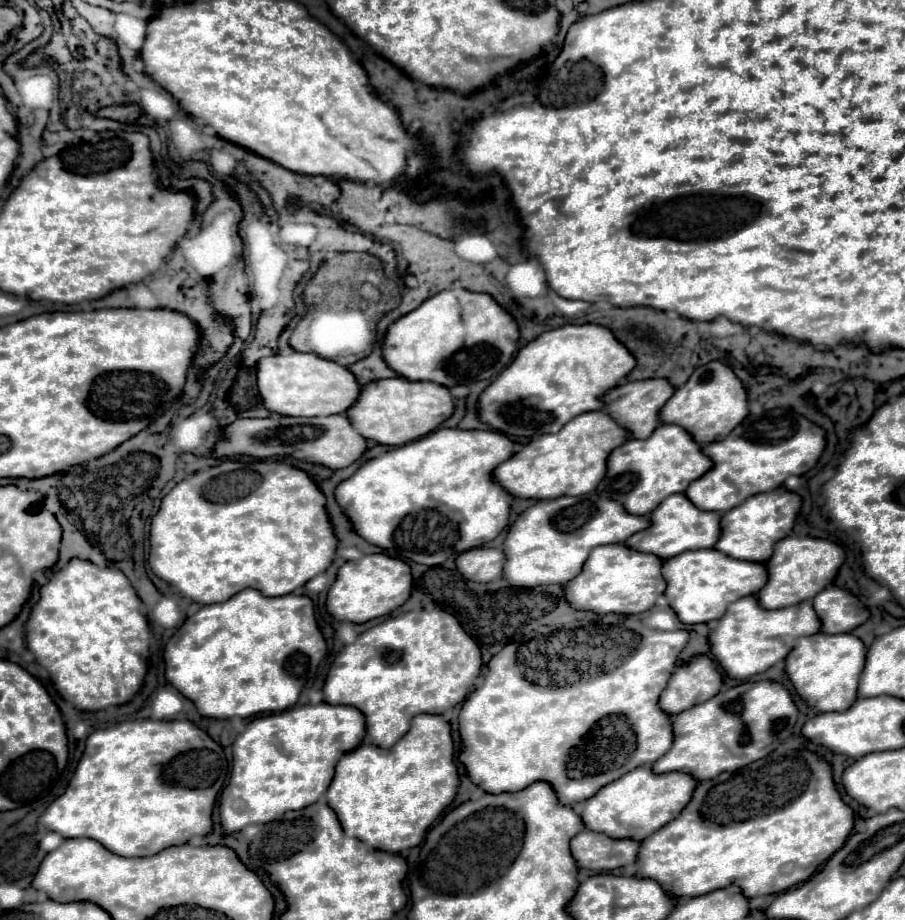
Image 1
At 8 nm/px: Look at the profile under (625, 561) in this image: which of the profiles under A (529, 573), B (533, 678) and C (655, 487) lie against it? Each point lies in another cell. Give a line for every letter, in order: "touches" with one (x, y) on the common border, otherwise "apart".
A: touches (586, 559)
B: touches (612, 613)
C: apart

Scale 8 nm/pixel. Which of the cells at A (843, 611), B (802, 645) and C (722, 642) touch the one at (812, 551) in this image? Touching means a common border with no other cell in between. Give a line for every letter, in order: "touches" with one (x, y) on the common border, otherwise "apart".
A: touches (821, 590)
B: apart
C: touches (780, 607)

